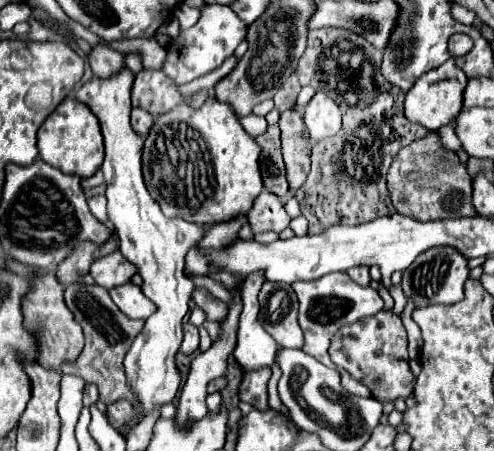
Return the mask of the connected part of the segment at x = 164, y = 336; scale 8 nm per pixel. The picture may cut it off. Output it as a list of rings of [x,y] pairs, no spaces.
[[[121,68],[113,78],[93,76],[77,90],[77,98],[93,110],[101,124],[105,151],[101,170],[107,184],[107,214],[115,234],[119,236],[119,250],[143,278],[141,292],[157,306],[157,312],[145,320],[141,334],[133,340],[125,356],[127,382],[143,408],[143,412],[137,412],[137,418],[143,420],[155,406],[171,402],[179,392],[181,376],[175,364],[175,354],[179,352],[183,338],[181,320],[189,310],[191,292],[195,288],[183,272],[185,252],[189,252],[189,248],[201,240],[203,228],[187,220],[167,218],[145,188],[141,174],[141,152],[145,138],[137,136],[129,122],[133,78],[135,76],[129,68]]]

